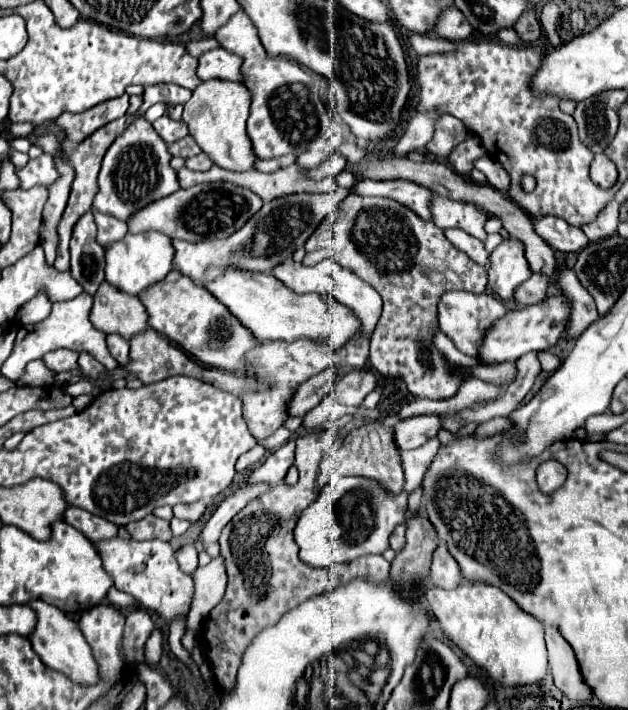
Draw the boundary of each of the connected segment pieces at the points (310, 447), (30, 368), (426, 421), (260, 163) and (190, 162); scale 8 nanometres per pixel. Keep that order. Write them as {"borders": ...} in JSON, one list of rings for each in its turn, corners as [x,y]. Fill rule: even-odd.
{"borders":[[[[320,430],[300,436],[294,452],[294,466],[300,472],[300,480],[294,486],[284,488],[278,484],[270,492],[254,498],[222,530],[220,554],[226,560],[228,586],[224,598],[210,610],[206,622],[202,622],[200,632],[200,638],[206,644],[206,658],[214,670],[214,680],[222,692],[230,692],[234,688],[242,654],[262,628],[276,624],[286,612],[304,600],[332,592],[336,586],[344,586],[358,576],[378,584],[388,580],[390,562],[382,556],[362,556],[346,566],[324,570],[310,568],[298,560],[298,546],[292,536],[294,524],[302,510],[310,506],[324,488],[328,474],[334,470],[334,458],[340,446],[342,440],[336,430]]],[[[34,360],[26,366],[24,376],[16,382],[18,386],[44,386],[44,384],[54,384],[56,372],[46,368],[42,360]]],[[[414,416],[402,420],[394,426],[394,442],[396,448],[402,452],[412,452],[427,442],[428,438],[437,436],[443,429],[442,421],[438,416]]],[[[278,156],[278,158],[270,158],[270,160],[256,160],[254,168],[260,172],[276,172],[294,162],[296,162],[296,156]]],[[[204,152],[186,160],[186,168],[190,168],[190,170],[210,170],[212,166],[214,166],[214,162]]]]}

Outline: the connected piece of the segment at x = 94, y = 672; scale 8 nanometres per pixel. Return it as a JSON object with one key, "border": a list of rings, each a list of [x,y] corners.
{"border":[[[34,600],[30,604],[36,614],[38,614],[38,624],[36,624],[36,630],[34,634],[30,636],[30,642],[32,642],[32,648],[34,652],[40,656],[40,660],[50,666],[52,670],[58,670],[62,672],[64,676],[68,676],[70,680],[74,680],[76,684],[82,684],[82,686],[90,686],[90,684],[98,684],[100,680],[100,672],[98,672],[98,664],[92,656],[92,648],[90,644],[86,642],[86,638],[82,636],[78,624],[62,610],[42,602],[42,600]]]}

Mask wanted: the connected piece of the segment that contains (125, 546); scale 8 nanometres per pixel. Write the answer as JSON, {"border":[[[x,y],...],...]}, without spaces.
{"border":[[[104,540],[96,542],[104,570],[112,576],[114,586],[126,594],[132,594],[144,608],[154,610],[164,626],[170,626],[178,618],[186,618],[192,606],[194,580],[178,568],[174,550],[162,540]]]}

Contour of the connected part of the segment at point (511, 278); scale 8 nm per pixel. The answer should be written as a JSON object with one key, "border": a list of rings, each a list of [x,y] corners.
{"border":[[[506,238],[490,254],[490,264],[486,264],[488,286],[502,298],[514,300],[516,288],[532,276],[532,270],[524,258],[524,244],[516,238]]]}

